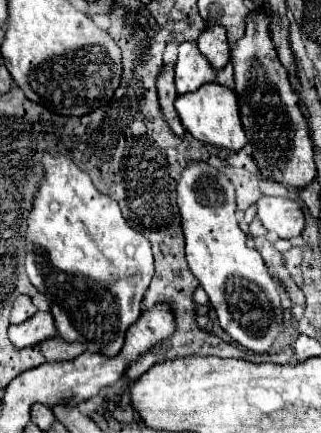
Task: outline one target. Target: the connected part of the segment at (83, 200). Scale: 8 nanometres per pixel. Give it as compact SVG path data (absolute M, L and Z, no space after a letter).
M42 155L42 177L32 195L32 209L26 227L26 273L32 285L46 297L56 329L66 343L82 343L86 351L116 357L124 345L130 325L142 313L140 303L154 275L150 243L128 227L118 203L100 193L90 175L80 171L66 155Z

